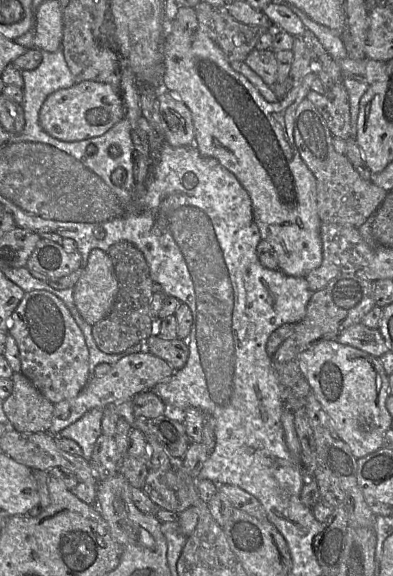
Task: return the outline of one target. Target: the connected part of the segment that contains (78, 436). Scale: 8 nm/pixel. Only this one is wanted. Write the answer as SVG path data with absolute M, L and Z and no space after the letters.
M94 408L59 432L58 436L75 441L82 449L82 457L90 461L94 445L102 434L103 408Z

